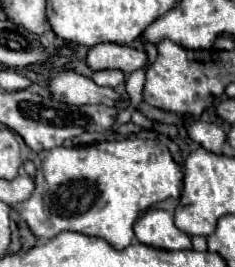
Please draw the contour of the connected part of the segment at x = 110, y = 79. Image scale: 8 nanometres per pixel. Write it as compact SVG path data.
M99 70L99 72L93 72L91 78L95 84L109 86L109 88L115 88L117 84L125 82L125 74L121 70Z

